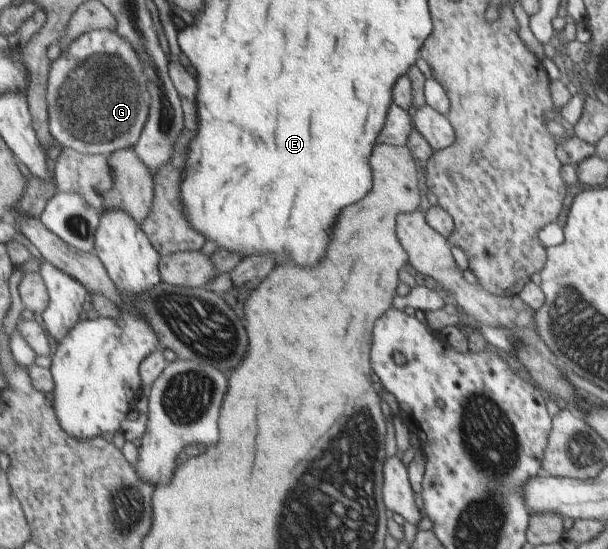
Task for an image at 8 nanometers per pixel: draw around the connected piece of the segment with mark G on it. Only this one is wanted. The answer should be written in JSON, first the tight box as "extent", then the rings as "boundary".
{"extent":[48,30,148,156],"boundary":[[[95,30],[70,43],[59,59],[53,60],[48,75],[48,110],[50,132],[63,148],[71,148],[82,154],[109,156],[122,149],[131,149],[143,132],[148,117],[148,77],[144,74],[139,53],[117,31]]]}

